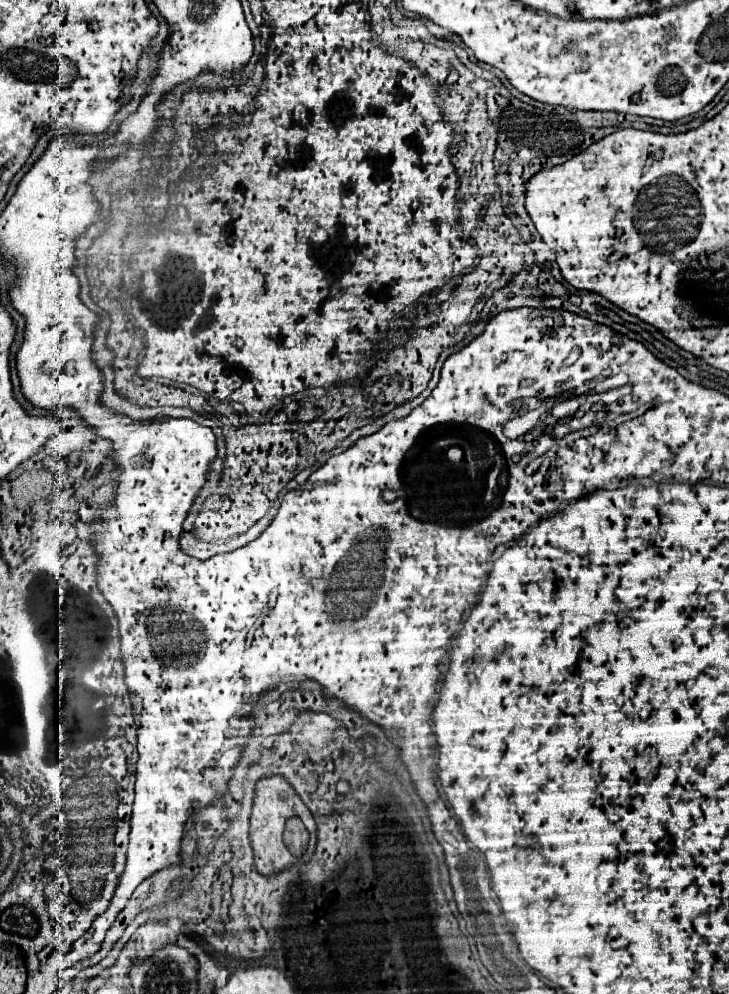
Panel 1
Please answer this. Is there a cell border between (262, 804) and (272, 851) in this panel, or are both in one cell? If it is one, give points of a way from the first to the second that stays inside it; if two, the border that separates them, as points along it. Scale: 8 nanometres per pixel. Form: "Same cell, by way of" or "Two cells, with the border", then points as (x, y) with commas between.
Same cell, by way of (274, 825)

